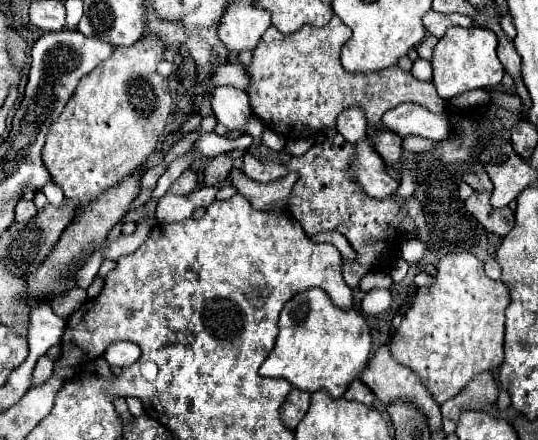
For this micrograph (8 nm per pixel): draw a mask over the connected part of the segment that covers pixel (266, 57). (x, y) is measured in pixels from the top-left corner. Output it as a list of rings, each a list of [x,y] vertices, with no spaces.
[[[333,16],[323,28],[303,26],[301,30],[289,36],[283,36],[275,26],[271,26],[261,36],[257,48],[253,50],[253,62],[247,68],[247,74],[251,76],[249,98],[253,114],[257,114],[269,130],[291,142],[299,138],[311,138],[323,128],[333,128],[339,112],[347,106],[361,106],[371,126],[377,126],[381,122],[381,116],[387,110],[399,106],[401,102],[415,102],[431,112],[445,112],[447,108],[453,122],[453,134],[457,130],[463,130],[463,138],[453,140],[453,136],[449,136],[447,140],[439,142],[439,148],[435,152],[419,156],[423,162],[439,160],[447,166],[455,166],[457,170],[467,170],[471,152],[475,150],[479,140],[477,126],[479,120],[483,120],[483,112],[479,108],[465,110],[463,114],[453,110],[449,102],[439,98],[433,82],[421,82],[411,74],[403,72],[399,66],[391,66],[371,74],[347,72],[339,62],[339,52],[349,40],[349,36],[351,30],[337,16]]]

